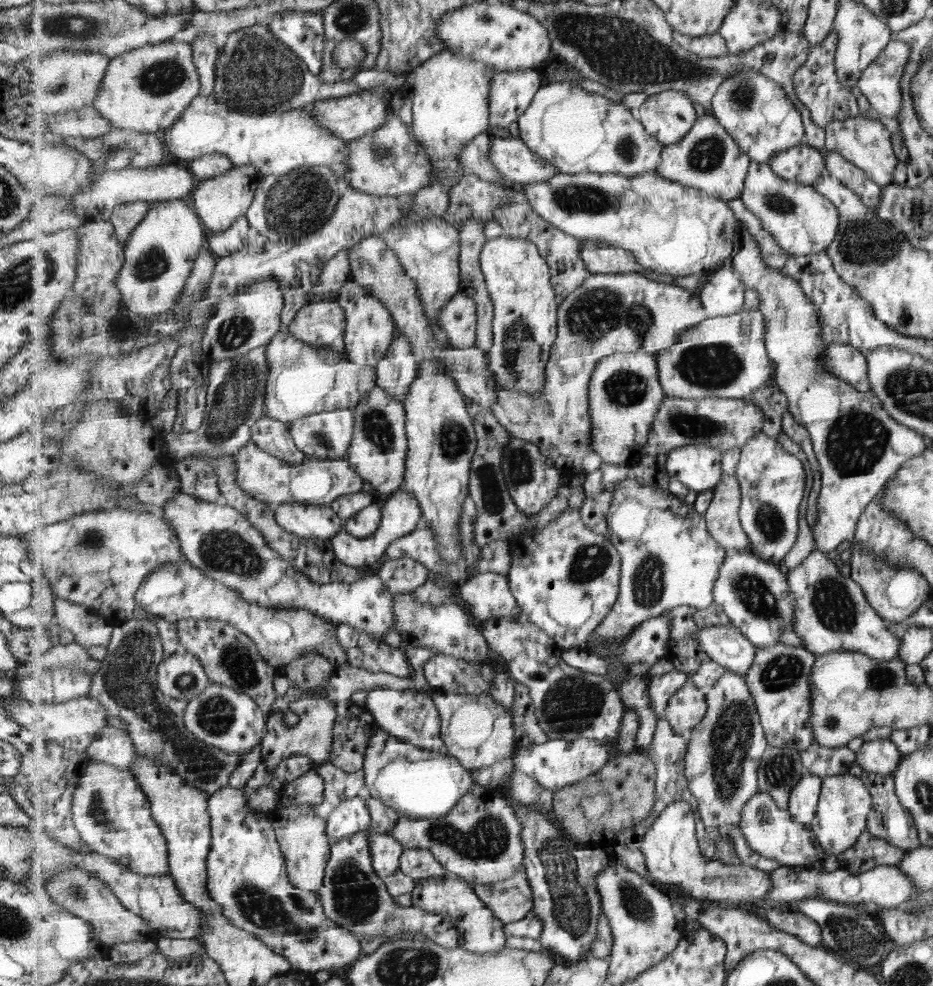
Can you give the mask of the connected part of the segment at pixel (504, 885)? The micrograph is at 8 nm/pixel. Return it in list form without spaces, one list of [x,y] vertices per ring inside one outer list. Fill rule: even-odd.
[[[525,870],[506,880],[472,887],[479,900],[505,925],[525,919],[533,909],[532,886]]]

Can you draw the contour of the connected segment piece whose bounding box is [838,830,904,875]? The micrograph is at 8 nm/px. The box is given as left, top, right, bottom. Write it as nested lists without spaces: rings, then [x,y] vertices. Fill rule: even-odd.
[[[869,830],[859,841],[838,857],[840,868],[859,875],[877,869],[877,866],[895,866],[901,863],[904,851],[880,840]]]

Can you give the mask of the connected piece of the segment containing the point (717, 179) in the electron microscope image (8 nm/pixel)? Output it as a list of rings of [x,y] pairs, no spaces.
[[[715,115],[703,116],[693,125],[689,136],[683,136],[683,140],[677,144],[663,147],[661,162],[655,167],[655,172],[671,183],[701,189],[728,201],[741,198],[747,172],[752,168],[751,160]]]

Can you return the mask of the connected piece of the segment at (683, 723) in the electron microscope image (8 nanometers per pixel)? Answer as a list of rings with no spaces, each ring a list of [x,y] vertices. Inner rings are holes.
[[[689,679],[669,701],[666,718],[678,735],[691,736],[708,711],[706,694]]]

